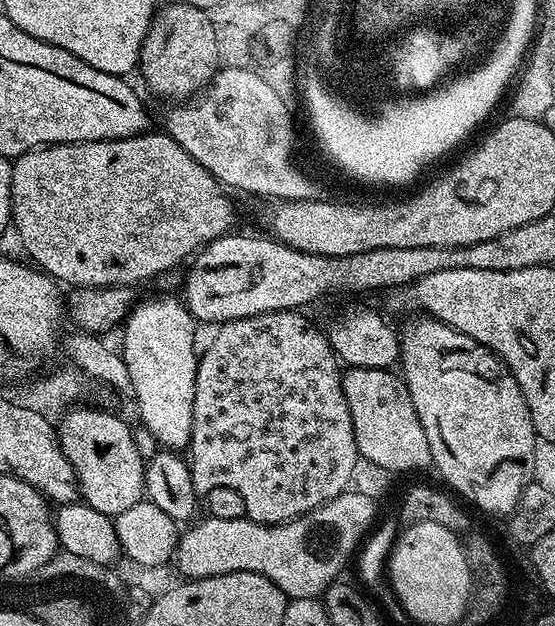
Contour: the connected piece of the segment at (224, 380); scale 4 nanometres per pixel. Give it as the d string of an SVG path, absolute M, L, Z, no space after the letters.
M283 309L280 313L263 313L253 317L243 317L225 321L212 337L208 350L199 354L196 362L196 382L194 383L194 419L192 420L192 440L190 442L190 468L197 494L207 495L218 487L238 491L242 503L246 503L245 517L259 525L285 525L303 513L314 511L322 503L342 495L349 488L356 473L358 454L354 443L354 423L350 423L350 407L346 407L346 395L342 395L341 362L323 332L320 333L303 317L303 312Z

